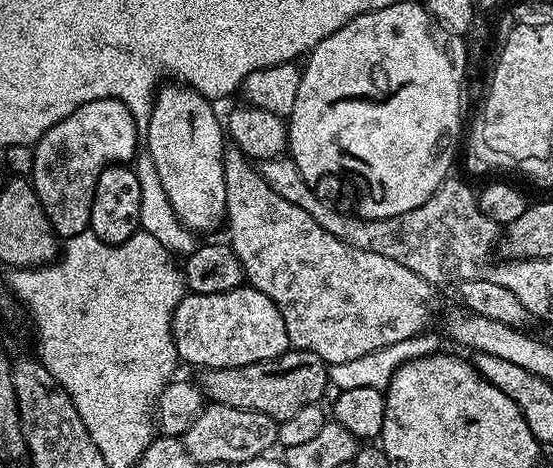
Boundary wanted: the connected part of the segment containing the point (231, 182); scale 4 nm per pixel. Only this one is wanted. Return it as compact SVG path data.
M231 148L224 153L223 171L227 177L225 222L228 227L231 225L229 244L235 250L237 260L241 260L244 279L277 304L294 349L313 352L330 367L417 336L432 325L431 301L436 291L417 273L396 260L363 251L338 239L309 212L278 195L253 165L252 159L239 149Z

